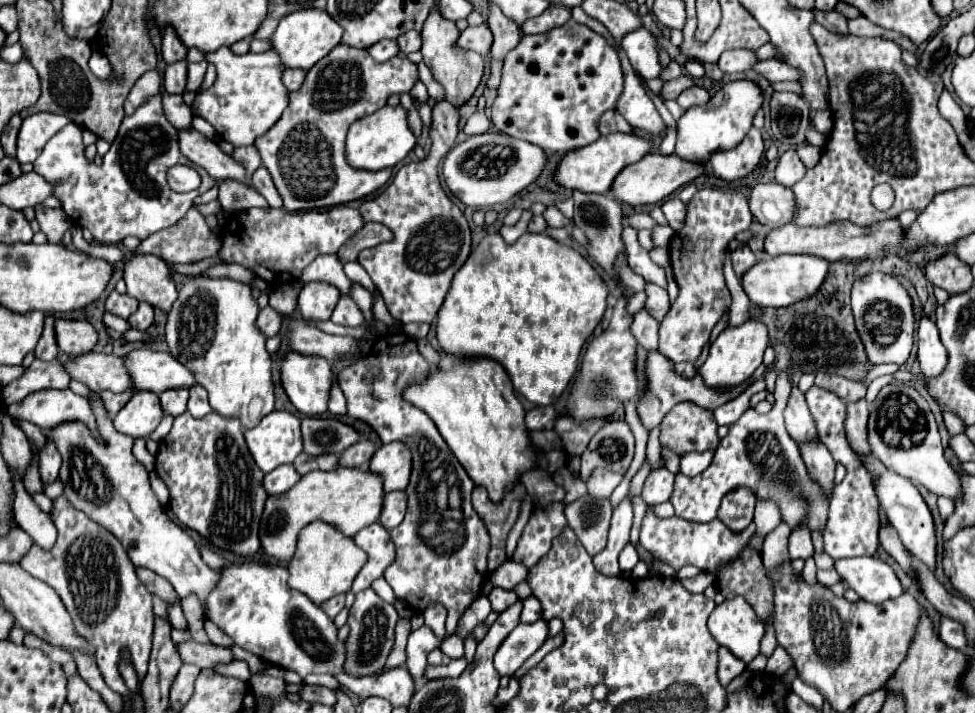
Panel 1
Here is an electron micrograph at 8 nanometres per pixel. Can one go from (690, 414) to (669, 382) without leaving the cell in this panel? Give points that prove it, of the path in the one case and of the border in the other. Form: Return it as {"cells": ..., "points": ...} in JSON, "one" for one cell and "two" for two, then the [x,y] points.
{"cells":"two","points":[[660,425],[666,413],[669,413],[674,408],[674,405],[684,401],[695,403],[713,412]]}

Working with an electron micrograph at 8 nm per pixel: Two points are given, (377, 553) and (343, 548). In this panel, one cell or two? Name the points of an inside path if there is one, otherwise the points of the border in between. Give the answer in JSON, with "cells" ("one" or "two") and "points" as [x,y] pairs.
{"cells":"two","points":[[351,590],[356,575],[358,575],[360,569],[362,569],[367,561],[366,552],[363,552],[363,549],[360,549],[353,542],[352,538]]}

